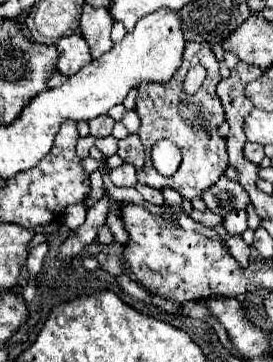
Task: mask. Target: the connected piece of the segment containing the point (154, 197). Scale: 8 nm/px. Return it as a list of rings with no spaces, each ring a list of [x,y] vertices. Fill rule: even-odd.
[[[136,183],[135,188],[140,195],[144,197],[146,203],[152,203],[152,205],[164,205],[164,197],[162,197],[162,193],[160,193],[158,189],[152,189],[152,187],[140,183]]]

